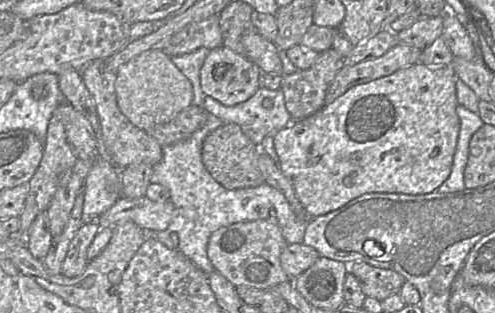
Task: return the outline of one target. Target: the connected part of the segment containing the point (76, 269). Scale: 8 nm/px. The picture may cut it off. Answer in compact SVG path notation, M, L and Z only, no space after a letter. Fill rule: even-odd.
M99 222L83 224L71 240L66 257L62 263L60 273L68 278L81 275L86 269L89 260L87 249L92 243L102 225Z

